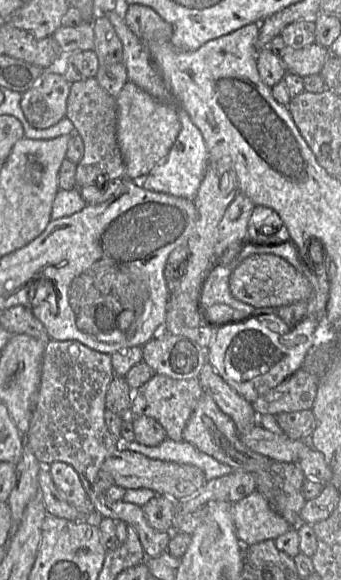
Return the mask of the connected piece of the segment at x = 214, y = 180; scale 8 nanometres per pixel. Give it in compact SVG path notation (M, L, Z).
M209 160L205 170L204 177L194 198L194 204L197 210L197 221L194 230L187 241L189 249L189 261L186 272L180 283L180 289L188 293L189 296L195 296L200 279L209 263L214 257L214 247L219 235L219 223L222 220L229 204L234 200L238 193L238 186L228 195L223 195L220 190L220 181L217 175L217 164L215 160Z

